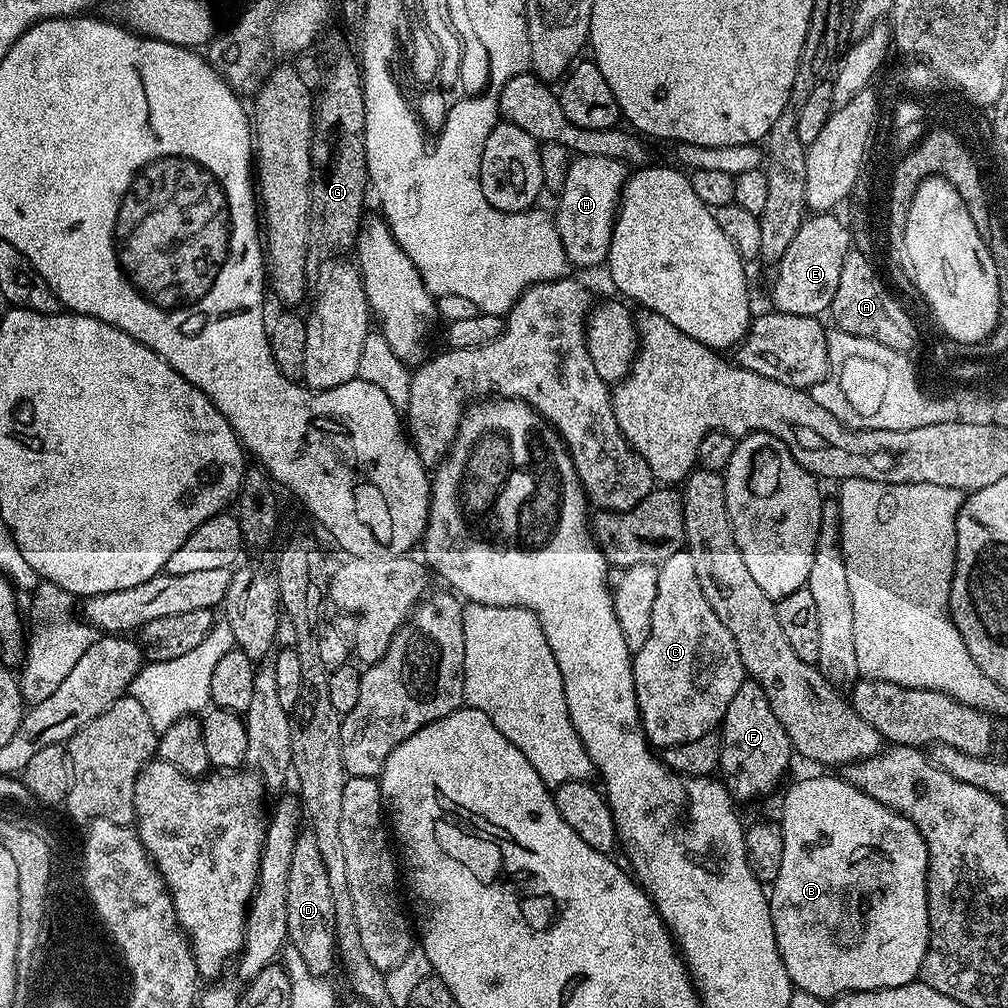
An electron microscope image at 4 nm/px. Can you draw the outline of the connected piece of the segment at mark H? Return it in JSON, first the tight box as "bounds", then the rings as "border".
{"bounds":[554,156,629,268],"border":[[[576,156],[569,163],[564,189],[558,193],[560,205],[554,208],[556,229],[562,238],[569,265],[596,268],[607,261],[620,196],[624,193],[624,181],[629,175],[629,169],[614,158]]]}

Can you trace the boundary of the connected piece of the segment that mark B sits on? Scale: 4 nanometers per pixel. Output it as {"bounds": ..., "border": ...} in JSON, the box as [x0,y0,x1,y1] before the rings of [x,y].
{"bounds":[768,775,930,1001],"border":[[[839,775],[836,776],[808,776],[805,780],[800,780],[797,784],[789,786],[788,793],[784,796],[784,809],[781,810],[780,817],[778,817],[778,823],[782,830],[782,866],[778,870],[778,878],[773,880],[770,885],[770,895],[768,897],[770,914],[774,922],[774,938],[778,946],[778,954],[782,954],[782,962],[786,966],[786,974],[790,974],[793,985],[799,991],[806,994],[814,994],[826,1001],[831,1001],[838,996],[845,996],[848,992],[873,992],[874,990],[893,988],[894,986],[906,986],[913,983],[920,975],[920,967],[926,958],[928,939],[930,938],[930,918],[928,917],[928,851],[926,850],[926,842],[922,838],[922,834],[917,827],[907,823],[902,814],[898,814],[894,810],[882,806],[882,802],[874,802],[874,798],[870,798],[870,794],[858,790],[853,784],[848,783],[847,780]]]}

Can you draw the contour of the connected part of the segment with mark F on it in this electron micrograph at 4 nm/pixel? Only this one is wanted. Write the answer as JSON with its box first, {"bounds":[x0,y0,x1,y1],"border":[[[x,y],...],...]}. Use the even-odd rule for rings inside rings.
{"bounds":[718,678,794,802],"border":[[[745,678],[742,686],[738,686],[738,694],[730,698],[730,706],[726,706],[722,725],[718,772],[724,787],[737,802],[768,796],[779,786],[791,760],[794,760],[792,743],[786,730],[782,730],[782,722],[778,722],[774,710],[770,710],[766,690],[762,690],[756,680]]]}

